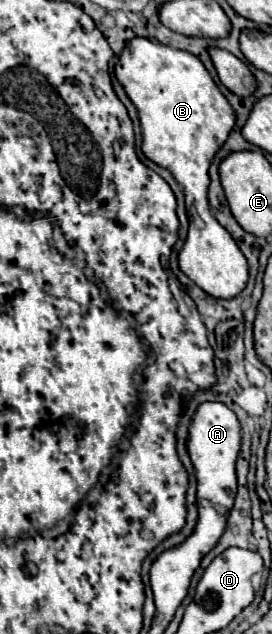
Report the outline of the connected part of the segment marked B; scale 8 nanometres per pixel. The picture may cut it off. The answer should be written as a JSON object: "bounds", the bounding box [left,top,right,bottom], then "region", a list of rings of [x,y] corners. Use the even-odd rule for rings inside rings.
{"bounds":[114,38,248,300],"region":[[[144,38],[126,44],[114,72],[138,110],[144,156],[170,170],[176,182],[184,186],[190,228],[178,256],[180,270],[214,298],[230,300],[238,296],[248,282],[248,262],[208,208],[208,170],[212,158],[234,128],[236,114],[232,106],[196,56]]]}

